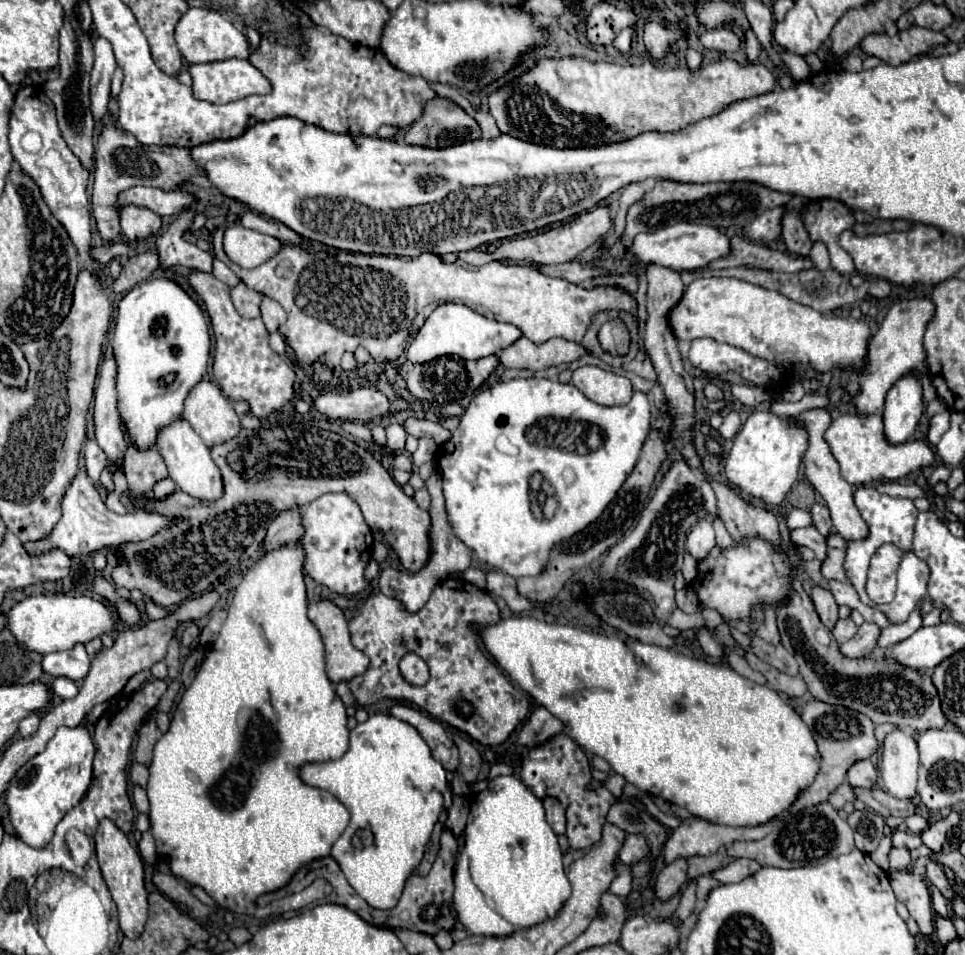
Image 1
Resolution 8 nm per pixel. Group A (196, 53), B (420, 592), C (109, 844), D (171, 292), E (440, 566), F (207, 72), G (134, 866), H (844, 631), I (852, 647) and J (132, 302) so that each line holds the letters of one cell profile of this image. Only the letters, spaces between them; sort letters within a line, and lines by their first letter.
A
B E
C G
D J
F
H
I

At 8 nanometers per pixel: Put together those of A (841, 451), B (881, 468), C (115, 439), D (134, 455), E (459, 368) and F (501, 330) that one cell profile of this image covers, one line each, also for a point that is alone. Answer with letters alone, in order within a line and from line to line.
A B
C
D
E
F

